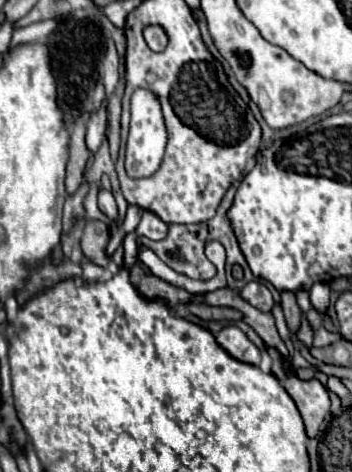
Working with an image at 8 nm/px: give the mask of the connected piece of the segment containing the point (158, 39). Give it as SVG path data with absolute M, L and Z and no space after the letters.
M159 26L145 28L143 34L145 34L145 40L147 40L149 48L155 50L155 52L161 52L163 50L163 44L167 44L167 36L165 36L165 32Z

